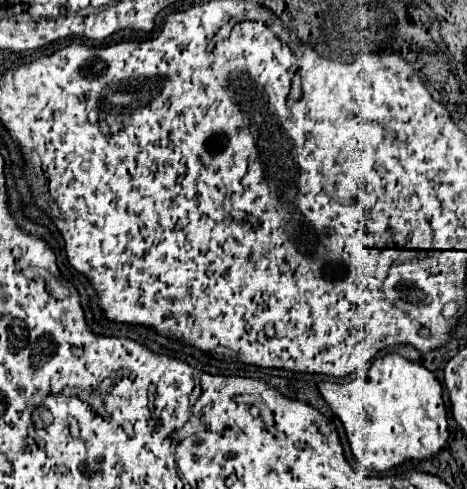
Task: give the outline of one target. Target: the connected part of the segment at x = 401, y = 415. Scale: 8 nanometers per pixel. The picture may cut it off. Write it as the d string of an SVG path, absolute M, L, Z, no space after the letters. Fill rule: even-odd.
M398 352L386 354L384 360L374 360L366 372L366 378L354 378L350 382L320 382L318 390L332 408L332 412L342 420L352 454L366 470L386 472L406 460L430 460L446 446L448 422L446 406L442 400L442 384L428 368L418 362L410 362Z

